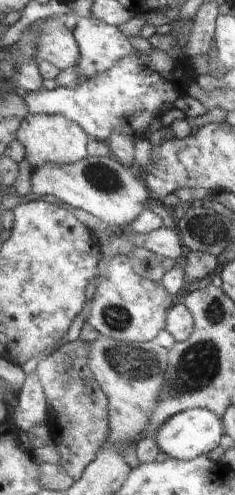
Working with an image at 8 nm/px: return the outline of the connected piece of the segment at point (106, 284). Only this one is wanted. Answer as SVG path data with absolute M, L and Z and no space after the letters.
M115 255L106 266L106 273L99 278L96 291L88 314L90 326L95 328L104 337L124 343L146 343L155 339L160 330L164 329L168 310L178 301L167 292L162 282L152 281L143 275L137 274L127 255Z

